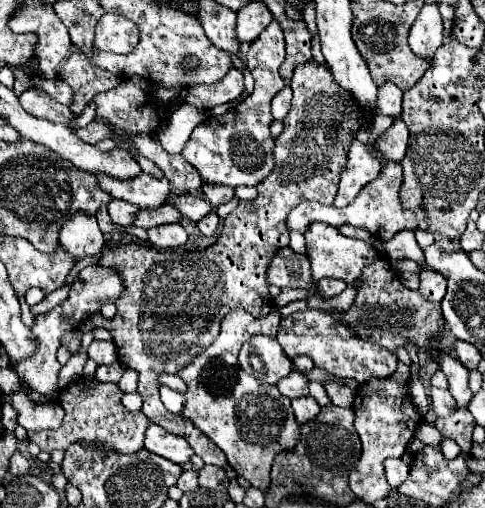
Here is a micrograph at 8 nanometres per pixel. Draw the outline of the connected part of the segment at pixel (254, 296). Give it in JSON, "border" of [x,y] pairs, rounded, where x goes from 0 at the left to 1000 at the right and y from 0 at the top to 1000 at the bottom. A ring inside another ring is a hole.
{"border":[[[639,120],[631,128],[619,128],[598,163],[606,191],[602,191],[602,215],[586,234],[586,258],[569,270],[569,325],[557,348],[548,348],[528,372],[536,372],[536,384],[524,396],[495,396],[491,407],[466,423],[462,431],[462,451],[454,470],[416,494],[384,494],[384,490],[355,490],[355,494],[326,494],[313,486],[297,486],[285,478],[252,482],[214,494],[210,510],[202,522],[235,530],[252,553],[256,553],[256,573],[247,577],[239,604],[243,616],[231,628],[214,628],[210,644],[227,652],[231,671],[243,683],[243,711],[276,726],[285,734],[285,774],[297,781],[297,801],[293,813],[305,821],[309,833],[330,837],[334,844],[371,856],[388,864],[392,880],[408,900],[416,900],[421,911],[445,915],[466,923],[470,907],[462,892],[384,821],[375,817],[355,817],[334,805],[330,789],[330,750],[326,738],[334,734],[371,734],[379,719],[400,711],[425,687],[429,679],[441,675],[449,659],[454,632],[466,624],[487,604],[507,608],[524,624],[548,624],[565,608],[565,593],[557,589],[553,577],[553,557],[548,557],[548,530],[569,502],[573,490],[594,486],[594,451],[590,451],[590,423],[598,411],[606,411],[623,396],[656,396],[664,404],[685,404],[693,376],[697,376],[697,348],[705,337],[705,325],[713,325],[713,293],[722,289],[722,278],[730,270],[730,258],[742,254],[746,238],[746,219],[730,215],[722,207],[722,191],[713,183],[705,187],[697,167],[689,167],[689,156],[680,152],[680,136],[672,128],[656,128],[652,120]]]}

